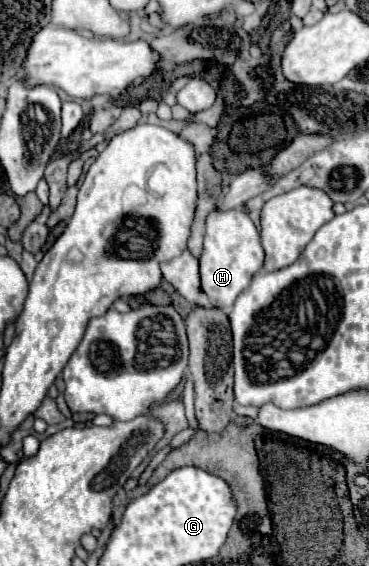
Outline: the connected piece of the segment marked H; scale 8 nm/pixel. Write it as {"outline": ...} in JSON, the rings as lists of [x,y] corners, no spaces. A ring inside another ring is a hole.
{"outline":[[[214,208],[206,218],[204,250],[200,256],[200,284],[214,306],[230,308],[234,298],[250,284],[250,278],[262,268],[264,250],[260,244],[260,234],[250,216],[240,210],[220,210]]]}

